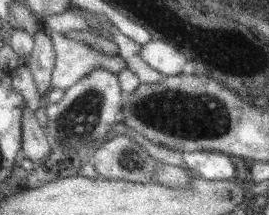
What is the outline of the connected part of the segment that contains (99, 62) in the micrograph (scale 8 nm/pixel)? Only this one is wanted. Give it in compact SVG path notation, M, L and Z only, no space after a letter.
M55 31L47 33L55 54L50 79L55 89L67 89L77 83L77 80L91 68L102 67L114 74L126 68L125 60L119 53L112 56L104 55L78 39L68 39Z

